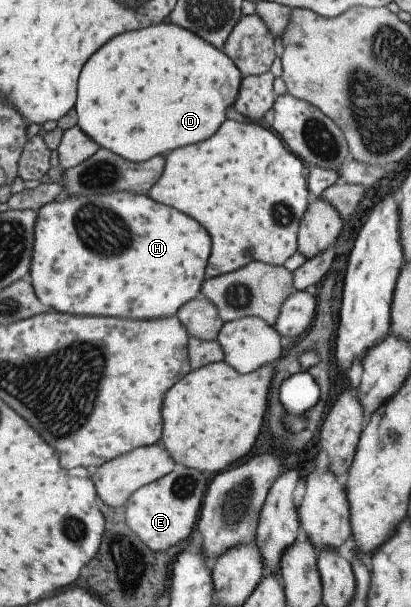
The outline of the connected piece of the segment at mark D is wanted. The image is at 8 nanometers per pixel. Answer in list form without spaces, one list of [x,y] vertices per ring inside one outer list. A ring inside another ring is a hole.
[[[162,22],[157,26],[147,26],[137,30],[122,32],[119,36],[113,36],[101,48],[95,50],[81,67],[76,82],[76,101],[74,109],[77,114],[77,126],[100,147],[114,152],[122,159],[131,163],[141,163],[157,155],[166,155],[168,152],[190,144],[195,144],[210,137],[219,125],[226,119],[227,108],[233,106],[236,99],[242,74],[233,64],[233,61],[223,52],[206,43],[200,36],[193,34],[186,28],[169,22]]]

